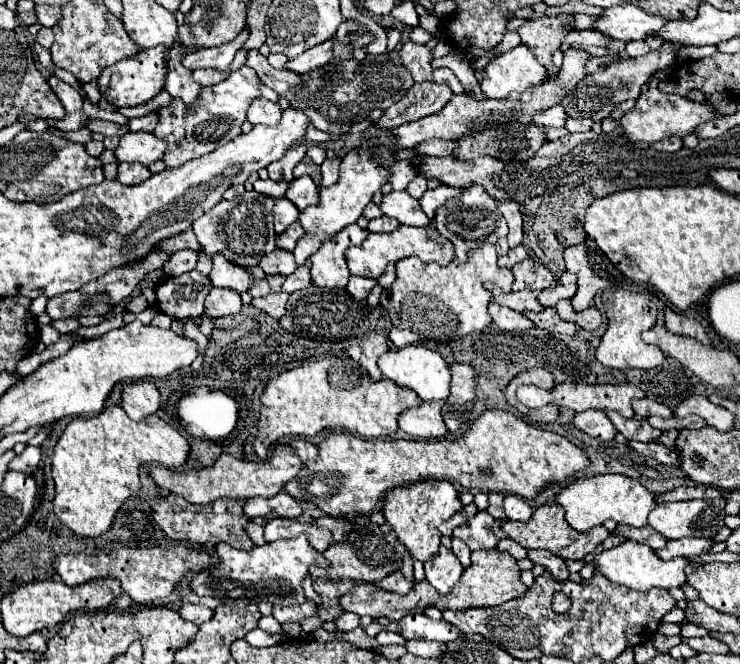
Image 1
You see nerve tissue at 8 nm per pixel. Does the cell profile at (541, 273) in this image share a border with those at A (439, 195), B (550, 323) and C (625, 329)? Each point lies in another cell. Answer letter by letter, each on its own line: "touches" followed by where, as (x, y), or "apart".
A: apart
B: apart
C: apart

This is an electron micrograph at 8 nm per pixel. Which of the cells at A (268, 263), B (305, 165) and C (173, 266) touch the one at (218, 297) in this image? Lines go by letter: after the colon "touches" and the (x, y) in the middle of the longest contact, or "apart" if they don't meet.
A: apart
B: apart
C: apart

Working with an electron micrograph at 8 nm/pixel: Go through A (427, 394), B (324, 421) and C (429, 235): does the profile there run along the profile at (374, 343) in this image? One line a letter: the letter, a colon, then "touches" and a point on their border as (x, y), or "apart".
A: touches (378, 364)
B: touches (368, 374)
C: apart

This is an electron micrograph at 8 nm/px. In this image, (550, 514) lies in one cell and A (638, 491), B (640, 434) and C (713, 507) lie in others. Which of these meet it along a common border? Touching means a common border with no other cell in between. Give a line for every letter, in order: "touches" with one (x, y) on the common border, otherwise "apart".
A: touches (570, 525)
B: apart
C: apart

